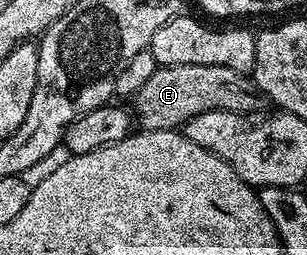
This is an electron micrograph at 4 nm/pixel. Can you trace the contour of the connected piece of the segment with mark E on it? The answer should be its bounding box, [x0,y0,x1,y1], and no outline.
[133,63,268,130]

